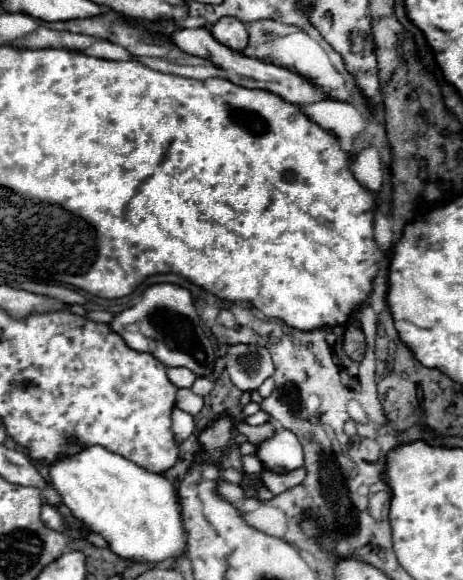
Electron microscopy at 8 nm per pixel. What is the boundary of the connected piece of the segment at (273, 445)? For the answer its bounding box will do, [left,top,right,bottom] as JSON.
[256,429,304,473]

